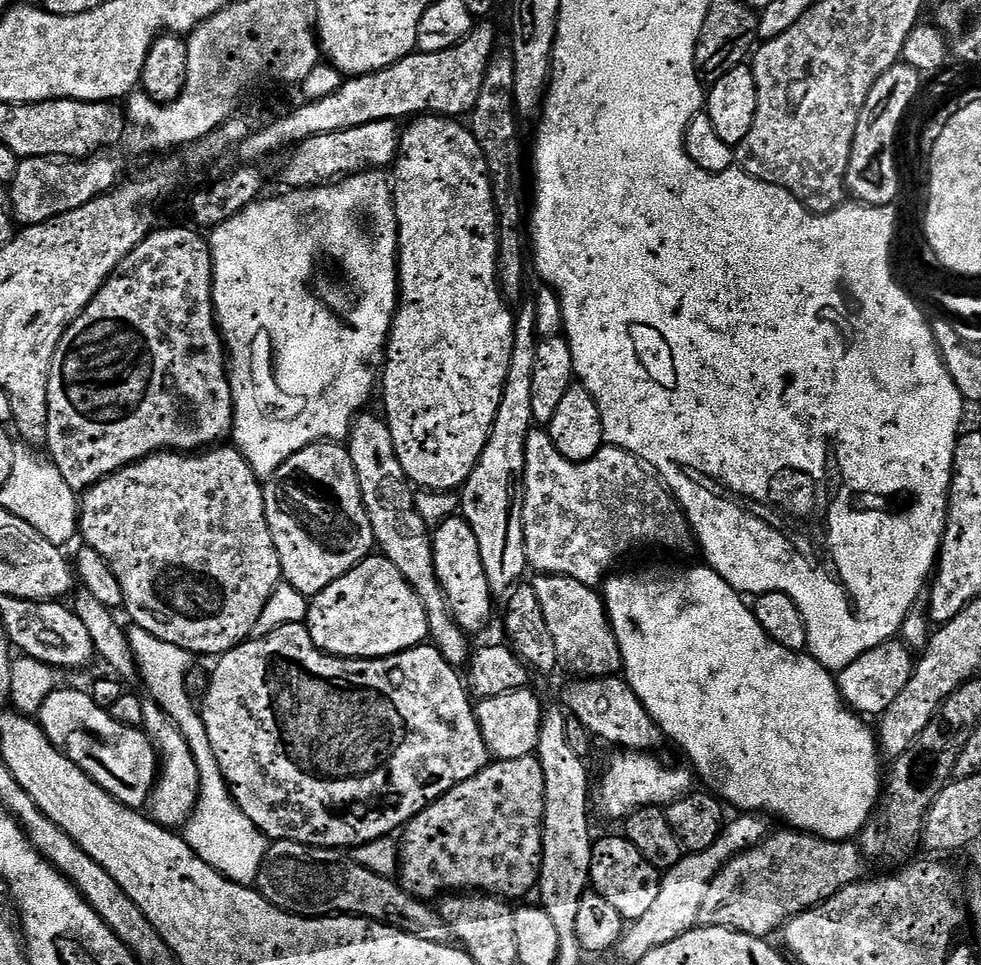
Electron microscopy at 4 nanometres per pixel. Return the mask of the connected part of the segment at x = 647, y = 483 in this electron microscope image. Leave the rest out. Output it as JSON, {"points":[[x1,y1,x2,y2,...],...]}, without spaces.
{"points":[[533,430,528,434,528,458,524,471,524,526,530,537,528,562,533,569,537,568,537,573,570,576,593,586,599,585,600,576,607,577,613,571,611,568,627,552,643,544,669,548,672,552,684,552,694,544,694,531,688,523,688,513,654,465,646,462,642,456,635,456,625,448,615,446,601,448,589,460,567,460,556,448,551,435,544,430]]}

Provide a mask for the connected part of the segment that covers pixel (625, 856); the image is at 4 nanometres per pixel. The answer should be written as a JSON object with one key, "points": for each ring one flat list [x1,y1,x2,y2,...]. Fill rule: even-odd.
{"points":[[627,835,600,837,593,845,591,885,617,907,626,922,642,918,661,893,663,873]]}

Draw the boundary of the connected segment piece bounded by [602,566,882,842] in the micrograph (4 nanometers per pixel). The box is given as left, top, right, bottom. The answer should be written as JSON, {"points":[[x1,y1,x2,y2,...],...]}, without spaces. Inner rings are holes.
{"points":[[703,566,704,568,688,568,685,572,680,572,677,576,616,576,613,575,611,579,605,583,602,588,602,595,604,597,604,603,608,605,609,615,611,616,613,623,617,625,617,633,621,637,621,648,624,651,624,667,623,671,626,673,626,680,632,685,632,688,637,692,639,698,643,701,645,706,648,708,653,719,659,724,660,728,663,729,663,733,667,736,673,736,682,747,688,751,689,756,700,766,700,772,713,784,711,787,715,789,717,793,729,805,733,804,734,807,740,808,736,810,743,810,748,814,769,814,768,812,777,812,782,819,785,820,785,825,791,826,793,829,801,832,806,832,814,836,820,836,823,840,839,840,841,842,851,841,856,838,856,835,864,828,864,823,873,819,874,813,877,811,878,805,882,800,882,784,880,788,880,752,882,756,882,748,878,743,878,736,875,731,872,732,868,729,869,721,865,719,863,715,857,714,849,705,846,703,845,697,842,695,842,689,838,683,837,677,833,675,829,669,825,668,815,656,811,654,805,654,803,651,792,651,784,646,779,641,775,640,774,637,768,633,756,617,755,611,750,607,750,604,744,600,745,597,741,593,737,592,736,589,729,586,726,578,720,576,720,573,711,566]]}

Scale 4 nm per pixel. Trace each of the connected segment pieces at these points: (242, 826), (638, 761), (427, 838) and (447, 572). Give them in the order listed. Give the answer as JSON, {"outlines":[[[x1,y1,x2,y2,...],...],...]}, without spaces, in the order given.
{"outlines":[[[192,700,188,703,188,708,184,708,184,712,178,712,173,717,189,742,200,774,200,797,186,824,185,840,204,861,225,877,238,881,240,884,251,885,256,882,254,880,259,872,261,875,265,865,268,849,267,837,235,801,231,787,222,774,221,767,218,766,218,760,214,758,204,717,195,701]],[[624,750,620,753,621,756,613,758,612,765,604,776,602,788,604,808,614,819,623,821,639,808,667,806,693,791,692,776,686,769,671,768,670,765,663,764,656,754,647,751]],[[535,755,523,756,517,760,489,762,481,772,474,774,474,778,466,778,466,782,454,786,449,792,442,794,442,798,438,798,433,804,427,804,413,820,404,825,400,849,400,867,398,869,399,883,403,884,408,892,412,892,415,896,420,897,421,900,429,902,435,901,435,896,440,896,443,892,460,894,465,890,471,890,476,894,495,894,501,898,526,895,531,888,533,891,540,882,540,863,544,854,544,803,546,800,546,778,539,759]],[[455,514,441,521,434,532,432,542,436,551,436,572,440,576,441,587,454,605,455,611,462,616,461,623,467,628,476,628,484,624,492,616,492,591,494,585,484,569,483,552,480,539,472,529,469,520,463,515]]]}

